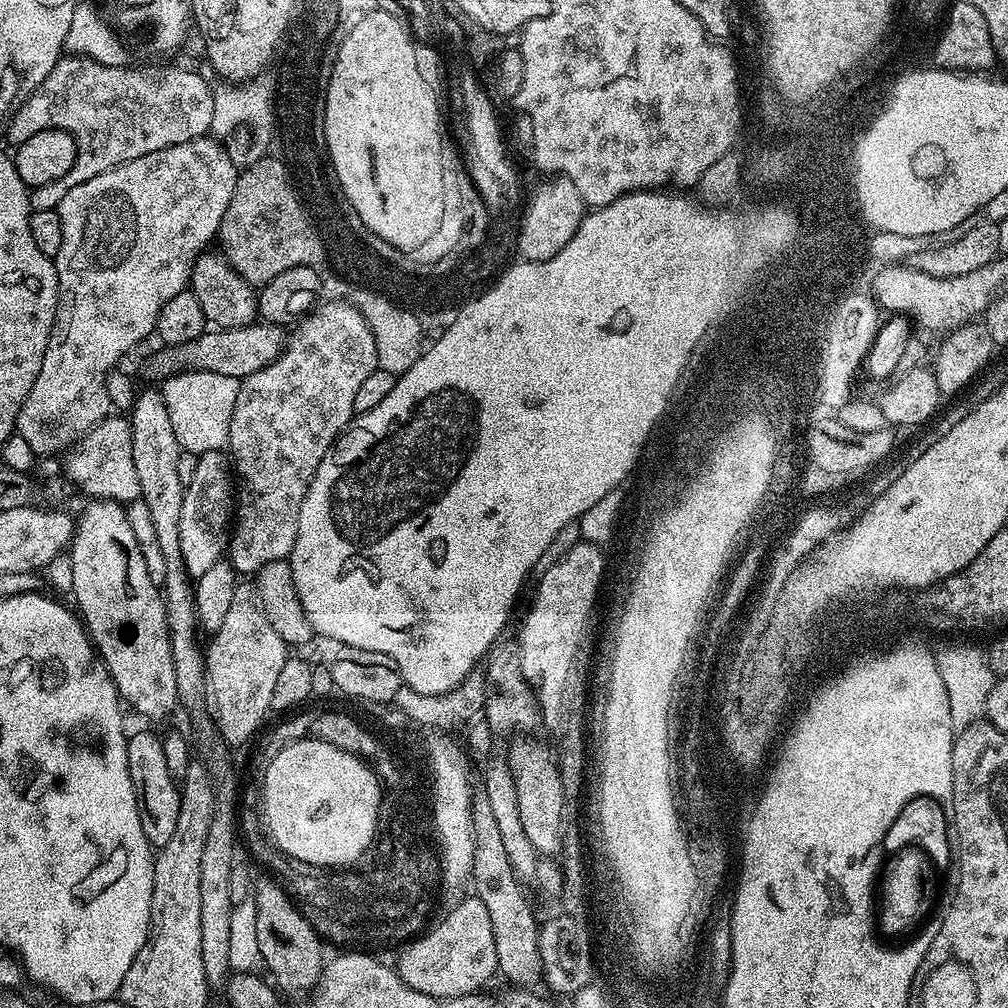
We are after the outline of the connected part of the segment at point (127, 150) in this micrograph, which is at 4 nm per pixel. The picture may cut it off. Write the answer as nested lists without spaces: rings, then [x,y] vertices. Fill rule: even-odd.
[[[64,54],[60,61],[50,70],[50,74],[41,84],[35,85],[32,97],[25,99],[7,121],[7,138],[18,146],[32,138],[42,130],[62,129],[75,138],[76,154],[80,164],[74,162],[70,174],[61,178],[64,188],[74,190],[74,186],[82,186],[90,182],[98,174],[120,164],[130,162],[134,158],[142,158],[151,152],[166,150],[170,146],[178,146],[182,142],[190,142],[207,137],[211,133],[211,120],[214,118],[213,85],[200,77],[199,71],[187,72],[184,68],[172,68],[161,76],[151,76],[140,68],[100,65],[98,62],[83,56]]]

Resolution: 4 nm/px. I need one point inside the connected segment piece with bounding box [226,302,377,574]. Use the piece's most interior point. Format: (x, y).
(288, 415)

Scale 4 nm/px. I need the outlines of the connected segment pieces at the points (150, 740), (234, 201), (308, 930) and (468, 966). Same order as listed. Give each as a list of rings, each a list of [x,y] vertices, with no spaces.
[[[136,732],[128,736],[126,758],[132,784],[136,787],[136,799],[140,805],[142,830],[148,843],[162,846],[170,842],[180,817],[181,785],[170,774],[166,766],[166,756],[163,753],[163,742],[159,735],[152,732]]]
[[[271,154],[249,163],[245,172],[243,169],[242,174],[237,175],[230,206],[226,206],[226,214],[220,220],[218,244],[221,244],[222,255],[232,269],[253,286],[278,278],[282,270],[321,263],[320,240],[314,235],[309,209],[290,175],[289,165],[285,164]]]
[[[260,878],[254,887],[259,954],[263,965],[268,966],[277,989],[283,995],[286,993],[301,999],[315,989],[323,975],[326,963],[326,956],[322,954],[324,944],[287,891],[275,879],[272,880]]]
[[[468,895],[449,910],[448,917],[437,928],[429,927],[403,949],[398,971],[406,986],[431,996],[470,996],[479,993],[483,989],[480,987],[492,975],[497,975],[494,922],[490,922],[490,910],[486,910],[479,896]]]

